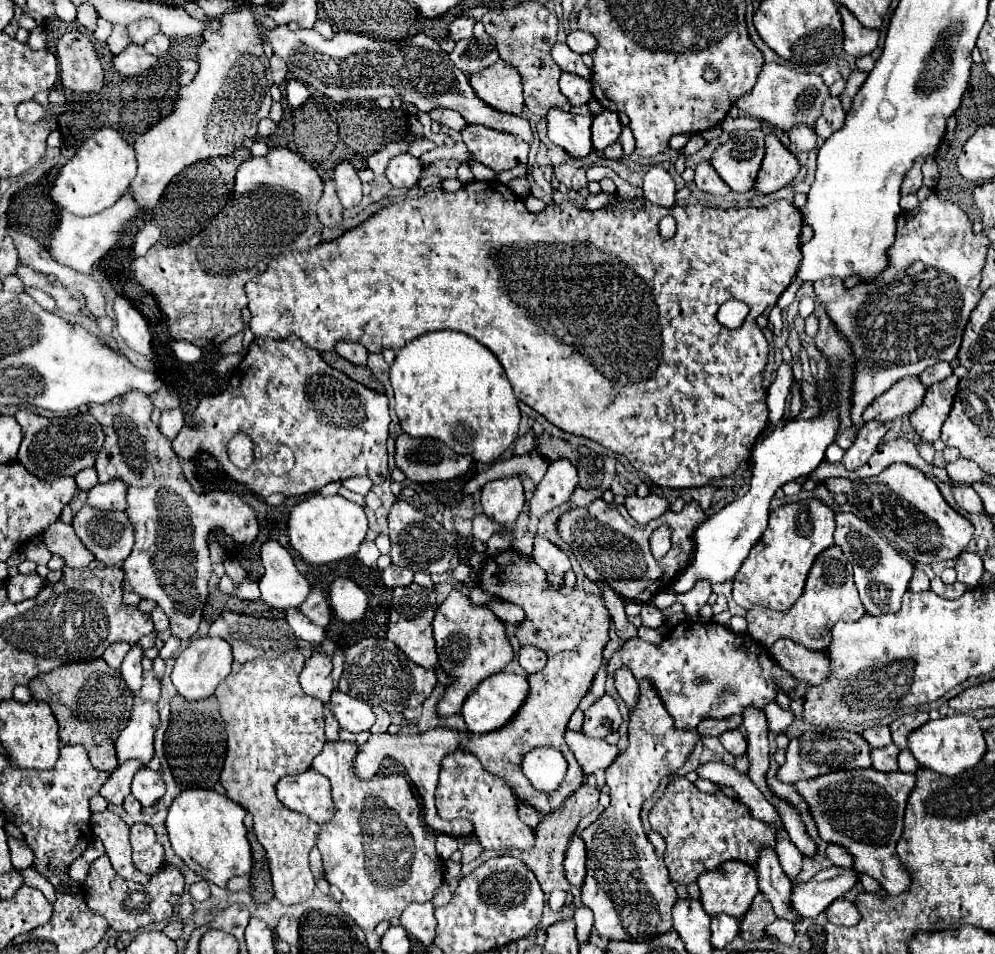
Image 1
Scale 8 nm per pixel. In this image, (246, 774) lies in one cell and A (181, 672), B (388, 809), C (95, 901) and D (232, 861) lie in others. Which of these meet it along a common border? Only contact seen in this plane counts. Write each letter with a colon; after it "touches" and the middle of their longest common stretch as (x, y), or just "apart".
A: touches (220, 683)
B: touches (317, 755)
C: apart
D: touches (236, 802)

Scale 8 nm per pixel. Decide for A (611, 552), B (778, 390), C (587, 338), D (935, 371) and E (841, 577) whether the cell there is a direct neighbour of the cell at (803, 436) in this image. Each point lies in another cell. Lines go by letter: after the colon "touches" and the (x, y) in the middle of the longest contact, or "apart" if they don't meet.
A: touches (693, 553)
B: touches (772, 431)
C: touches (751, 451)
D: apart
E: apart

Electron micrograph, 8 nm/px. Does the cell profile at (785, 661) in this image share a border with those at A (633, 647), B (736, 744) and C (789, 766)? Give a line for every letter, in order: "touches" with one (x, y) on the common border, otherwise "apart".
A: touches (781, 667)
B: apart
C: apart

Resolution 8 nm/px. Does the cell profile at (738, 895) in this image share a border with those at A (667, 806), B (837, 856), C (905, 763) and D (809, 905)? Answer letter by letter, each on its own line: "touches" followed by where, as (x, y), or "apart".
A: touches (724, 863)
B: apart
C: apart
D: apart

